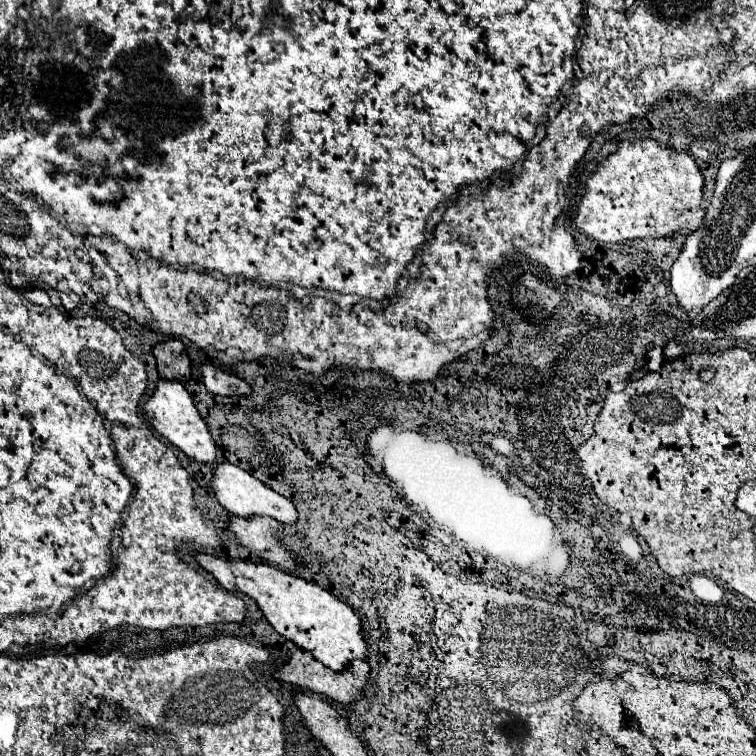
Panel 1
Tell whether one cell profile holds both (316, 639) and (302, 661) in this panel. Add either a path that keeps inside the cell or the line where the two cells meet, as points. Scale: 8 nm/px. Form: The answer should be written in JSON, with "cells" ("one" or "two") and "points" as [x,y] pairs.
{"cells":"two","points":[[284,640],[294,642],[297,647],[306,650],[316,660],[319,660],[324,666],[332,670],[343,670],[349,666],[351,661],[366,661]]}

